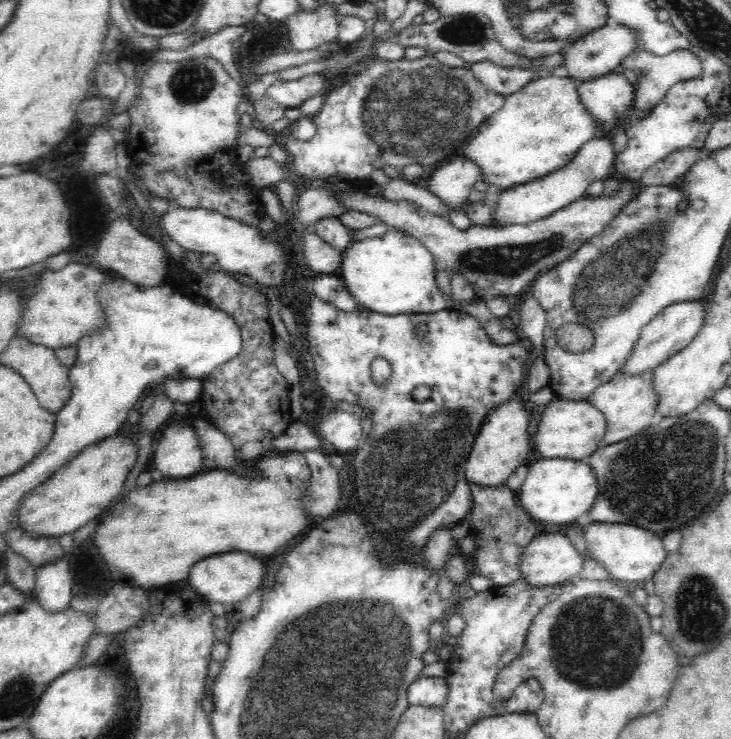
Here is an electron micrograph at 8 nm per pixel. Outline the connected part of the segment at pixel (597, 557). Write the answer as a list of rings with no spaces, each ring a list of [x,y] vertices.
[[[592,522],[581,527],[585,536],[587,550],[596,563],[608,571],[612,579],[626,581],[641,586],[642,582],[652,579],[662,562],[667,558],[662,535],[654,531],[630,526],[630,523]]]

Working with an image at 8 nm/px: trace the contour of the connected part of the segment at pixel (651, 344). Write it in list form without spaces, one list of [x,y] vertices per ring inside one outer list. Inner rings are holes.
[[[701,299],[695,301],[677,302],[662,309],[646,326],[640,330],[640,336],[626,363],[620,366],[620,373],[626,375],[649,375],[653,368],[664,362],[669,356],[676,354],[679,350],[686,348],[694,336],[698,334],[700,326],[706,318],[706,307]]]

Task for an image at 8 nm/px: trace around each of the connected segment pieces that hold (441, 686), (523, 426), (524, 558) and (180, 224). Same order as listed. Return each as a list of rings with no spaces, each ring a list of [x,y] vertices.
[[[421,675],[407,690],[409,705],[424,707],[444,707],[448,698],[448,681],[444,677]]]
[[[520,400],[501,402],[492,409],[481,422],[482,429],[474,440],[470,456],[466,460],[465,477],[468,483],[478,483],[479,486],[508,486],[508,478],[520,466],[525,465],[525,460],[530,454],[530,434],[528,434],[528,412]]]
[[[560,530],[550,534],[536,535],[524,548],[520,554],[520,579],[526,580],[527,586],[542,588],[543,586],[552,586],[563,584],[574,577],[578,577],[582,571],[583,557],[580,552],[572,545],[567,535]]]
[[[171,205],[167,212],[157,215],[162,231],[174,242],[178,242],[184,250],[214,254],[219,268],[227,272],[245,274],[274,290],[278,290],[280,284],[284,284],[290,258],[286,256],[280,240],[276,239],[276,234],[262,237],[258,226],[244,224],[236,218],[228,218],[215,210],[205,208],[187,209]]]

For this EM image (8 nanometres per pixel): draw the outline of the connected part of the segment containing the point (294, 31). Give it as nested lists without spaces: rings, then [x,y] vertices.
[[[319,2],[318,10],[294,12],[285,22],[289,39],[296,51],[324,48],[337,39],[340,17],[332,5]]]

